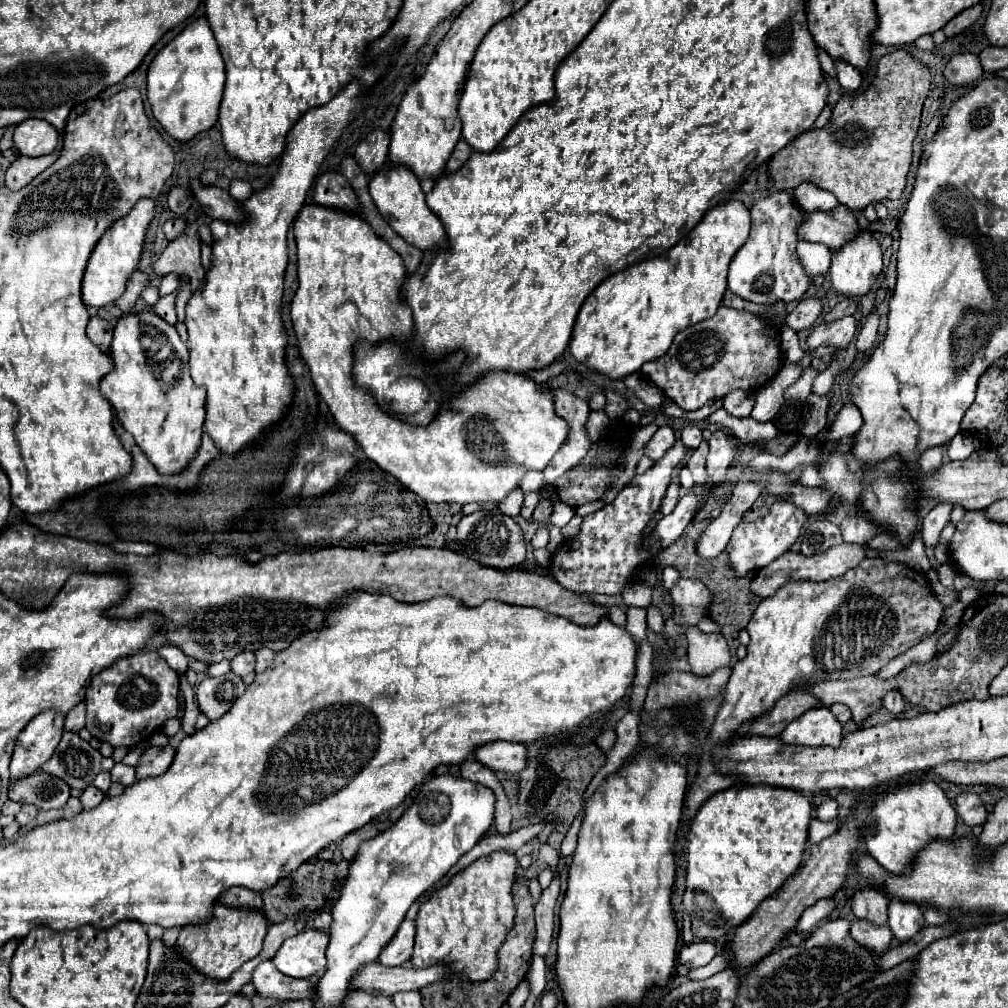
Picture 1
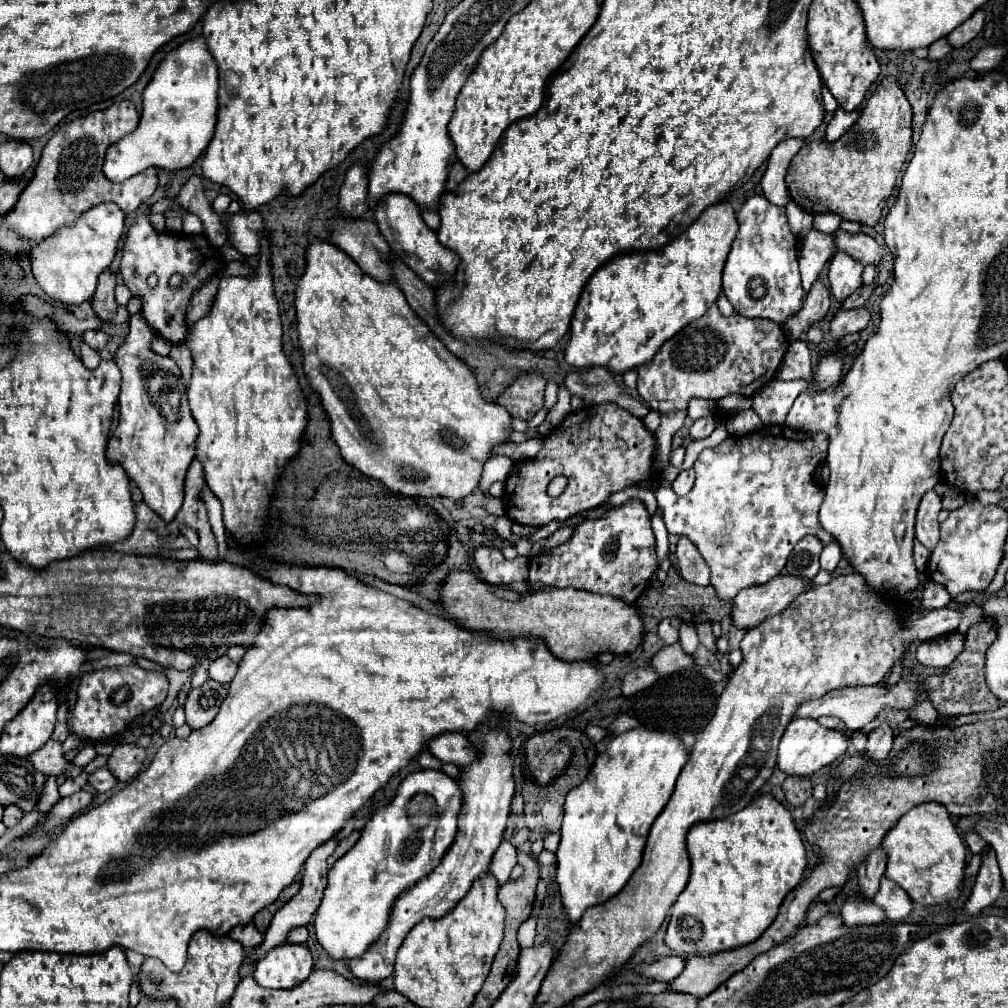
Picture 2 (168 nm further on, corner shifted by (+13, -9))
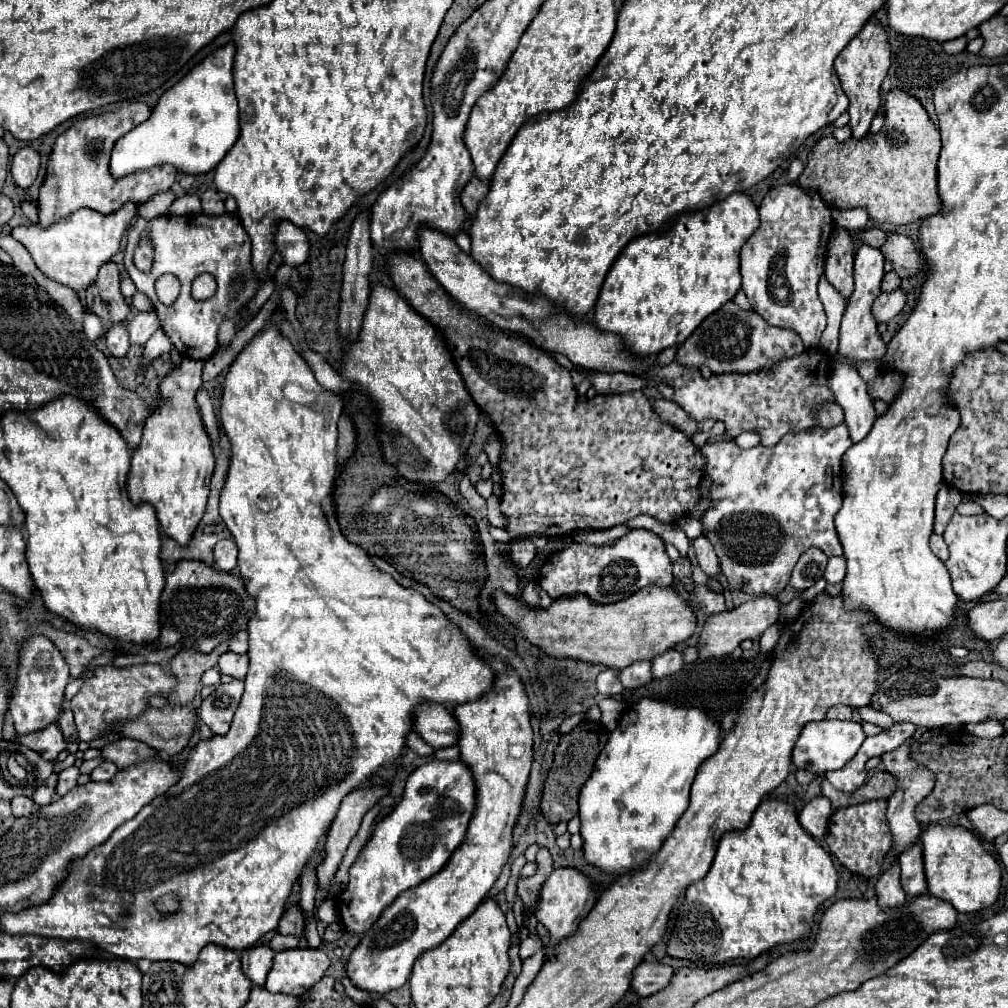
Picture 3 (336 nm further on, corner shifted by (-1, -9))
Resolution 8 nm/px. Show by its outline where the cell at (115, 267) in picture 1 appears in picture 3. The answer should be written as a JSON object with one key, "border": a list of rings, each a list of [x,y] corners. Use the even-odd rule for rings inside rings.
{"border":[[[127,201],[123,207],[107,217],[91,209],[79,209],[49,227],[19,225],[13,228],[11,235],[31,253],[41,273],[57,283],[71,287],[73,291],[81,291],[87,289],[91,281],[95,281],[99,265],[107,263],[119,251],[121,237],[129,227],[129,221],[135,217],[135,209],[137,205],[133,201]]]}

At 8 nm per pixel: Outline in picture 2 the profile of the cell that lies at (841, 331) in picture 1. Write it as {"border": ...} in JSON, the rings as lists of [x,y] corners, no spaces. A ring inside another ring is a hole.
{"border":[[[865,307],[861,309],[851,309],[851,311],[843,311],[839,309],[835,313],[835,317],[829,323],[829,335],[833,339],[841,339],[845,335],[851,333],[859,333],[861,329],[865,329],[865,325],[869,323],[869,311]]]}

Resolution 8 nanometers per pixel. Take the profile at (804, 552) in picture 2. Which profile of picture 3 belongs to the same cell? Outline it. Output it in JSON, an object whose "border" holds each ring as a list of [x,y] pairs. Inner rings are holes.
{"border":[[[811,547],[799,557],[799,561],[791,573],[789,585],[797,591],[805,591],[823,577],[825,567],[827,567],[827,555],[821,549]]]}

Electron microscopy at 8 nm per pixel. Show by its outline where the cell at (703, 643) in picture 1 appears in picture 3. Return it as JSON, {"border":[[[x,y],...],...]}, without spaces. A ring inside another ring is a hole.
{"border":[[[671,649],[671,651],[665,651],[661,655],[657,655],[655,659],[651,659],[651,673],[653,677],[661,679],[661,677],[667,677],[667,675],[673,675],[677,673],[679,669],[683,669],[683,657],[679,651]]]}

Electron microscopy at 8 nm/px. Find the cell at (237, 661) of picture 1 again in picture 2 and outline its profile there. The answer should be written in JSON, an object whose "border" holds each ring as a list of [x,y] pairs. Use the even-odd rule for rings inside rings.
{"border":[[[227,655],[219,657],[217,661],[213,661],[213,665],[209,665],[209,677],[219,683],[231,683],[235,673],[237,673],[237,665]]]}

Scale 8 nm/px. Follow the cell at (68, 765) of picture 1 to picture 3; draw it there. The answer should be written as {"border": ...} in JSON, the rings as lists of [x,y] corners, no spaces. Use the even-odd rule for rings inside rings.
{"border":[[[51,723],[45,729],[33,731],[33,733],[25,733],[25,735],[17,735],[17,741],[37,753],[41,753],[43,759],[47,761],[55,761],[55,757],[65,749],[65,739],[61,729]]]}

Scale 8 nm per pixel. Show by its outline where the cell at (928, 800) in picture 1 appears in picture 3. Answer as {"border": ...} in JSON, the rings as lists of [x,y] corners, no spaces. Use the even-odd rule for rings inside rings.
{"border":[[[931,827],[919,837],[923,845],[925,875],[929,893],[941,901],[951,903],[959,913],[975,913],[989,909],[1001,895],[1001,867],[993,853],[987,853],[983,843],[975,839],[967,829],[951,827]]]}

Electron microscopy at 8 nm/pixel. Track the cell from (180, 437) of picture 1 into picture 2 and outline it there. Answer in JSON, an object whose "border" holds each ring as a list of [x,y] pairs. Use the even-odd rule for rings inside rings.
{"border":[[[141,313],[131,315],[129,319],[129,333],[125,341],[115,351],[115,365],[119,367],[123,379],[121,379],[121,393],[117,399],[119,405],[119,423],[109,439],[107,445],[107,457],[109,461],[121,463],[121,467],[127,471],[129,479],[137,483],[137,487],[143,493],[143,501],[159,513],[165,521],[171,521],[181,503],[183,503],[183,479],[187,473],[187,467],[191,465],[195,451],[195,439],[197,439],[197,423],[193,421],[193,415],[187,407],[185,397],[181,399],[179,417],[175,421],[167,421],[165,415],[159,411],[159,407],[151,401],[147,393],[145,379],[153,375],[157,367],[169,367],[173,363],[171,357],[163,357],[151,349],[151,339],[155,337],[153,329],[147,325],[147,321],[141,317]]]}

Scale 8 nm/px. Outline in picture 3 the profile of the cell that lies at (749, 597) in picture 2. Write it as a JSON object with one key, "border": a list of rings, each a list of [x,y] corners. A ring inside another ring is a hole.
{"border":[[[755,597],[751,601],[745,601],[743,605],[739,605],[733,611],[711,615],[705,621],[703,631],[699,635],[699,641],[695,645],[697,653],[699,653],[699,659],[705,661],[705,659],[711,659],[711,657],[731,655],[741,645],[741,641],[761,637],[765,629],[769,629],[771,625],[775,625],[779,621],[779,609],[781,609],[781,605],[775,597]]]}

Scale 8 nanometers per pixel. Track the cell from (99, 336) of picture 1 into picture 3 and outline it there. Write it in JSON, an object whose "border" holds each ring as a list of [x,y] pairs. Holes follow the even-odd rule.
{"border":[[[115,323],[109,331],[107,331],[107,349],[113,357],[125,357],[129,351],[129,333],[125,323]]]}

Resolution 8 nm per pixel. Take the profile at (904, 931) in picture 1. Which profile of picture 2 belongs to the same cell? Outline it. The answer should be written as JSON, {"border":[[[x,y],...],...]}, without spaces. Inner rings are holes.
{"border":[[[885,877],[881,879],[881,887],[877,891],[877,895],[873,897],[873,903],[879,905],[889,921],[905,921],[913,909],[911,897],[903,891],[897,889],[897,885],[893,885],[893,881],[885,881]]]}

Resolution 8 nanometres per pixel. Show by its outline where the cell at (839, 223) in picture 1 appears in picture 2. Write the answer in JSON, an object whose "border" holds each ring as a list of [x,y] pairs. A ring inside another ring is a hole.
{"border":[[[839,229],[833,233],[833,241],[835,241],[835,255],[849,253],[853,259],[861,261],[863,265],[877,265],[881,261],[881,245],[865,233],[851,235]]]}

